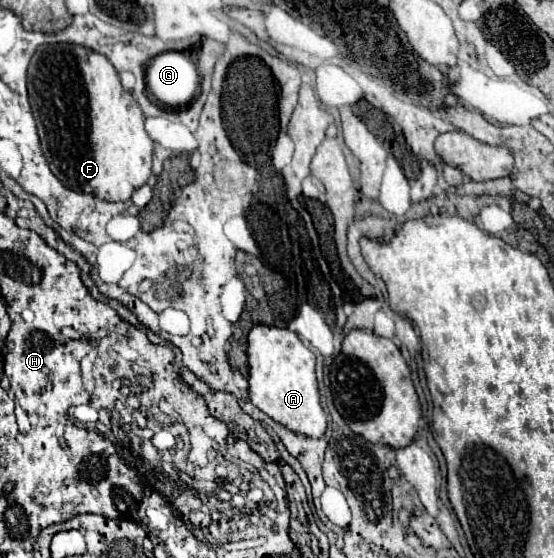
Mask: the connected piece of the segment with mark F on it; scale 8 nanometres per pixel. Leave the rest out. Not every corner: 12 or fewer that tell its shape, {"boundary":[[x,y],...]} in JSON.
{"boundary":[[38,47],[28,95],[66,187],[128,201],[142,109],[102,53]]}

